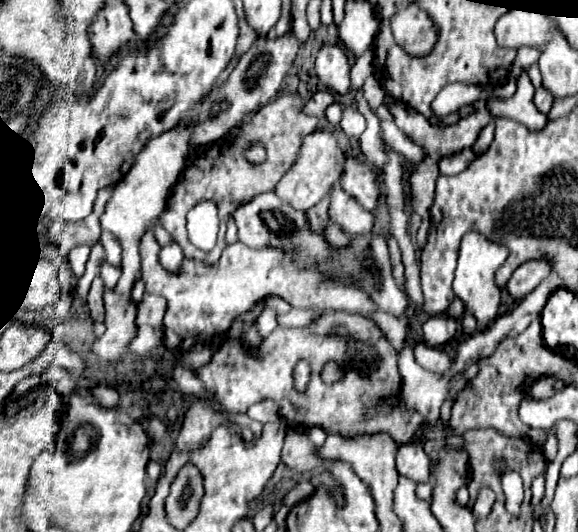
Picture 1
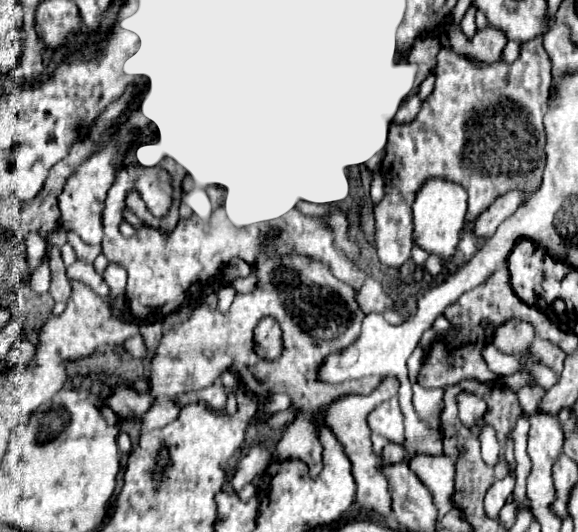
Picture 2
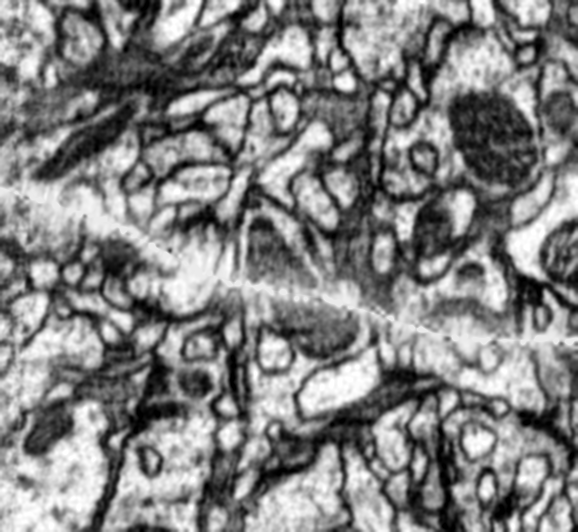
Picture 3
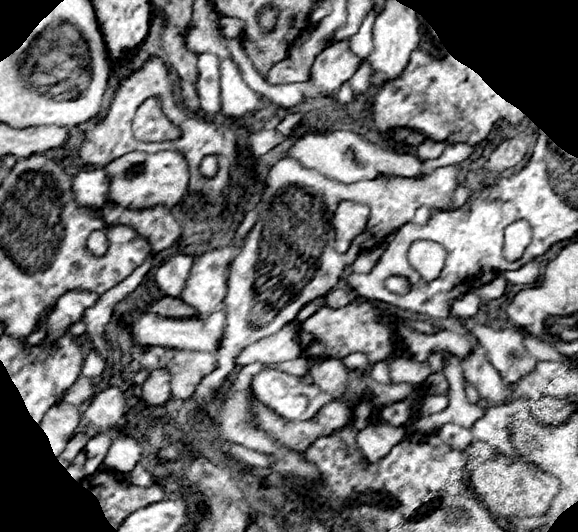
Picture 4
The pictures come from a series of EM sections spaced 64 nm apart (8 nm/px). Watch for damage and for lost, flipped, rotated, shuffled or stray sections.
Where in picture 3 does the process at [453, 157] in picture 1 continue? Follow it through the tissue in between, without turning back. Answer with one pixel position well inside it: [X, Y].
[402, 113]

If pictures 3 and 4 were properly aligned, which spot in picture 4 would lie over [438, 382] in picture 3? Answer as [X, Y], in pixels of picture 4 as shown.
[254, 88]

